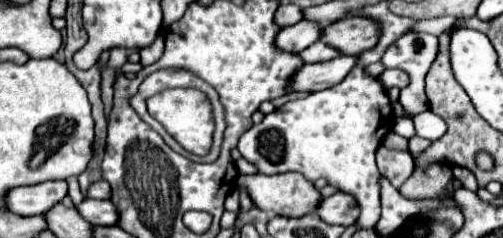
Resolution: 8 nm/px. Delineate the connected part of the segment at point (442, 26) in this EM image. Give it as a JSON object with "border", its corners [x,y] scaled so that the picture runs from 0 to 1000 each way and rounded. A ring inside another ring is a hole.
{"border":[[[881,67],[881,76],[861,76],[861,84],[833,84],[817,126],[837,126],[837,134],[857,134],[865,151],[897,126],[905,109],[905,76],[897,67]]]}

